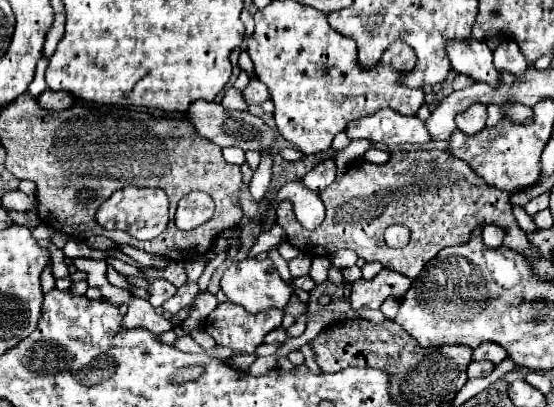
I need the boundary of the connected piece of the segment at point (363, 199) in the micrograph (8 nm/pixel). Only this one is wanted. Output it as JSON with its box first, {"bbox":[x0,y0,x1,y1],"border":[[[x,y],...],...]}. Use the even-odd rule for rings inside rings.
{"bbox":[276,151,534,279],"border":[[[394,151],[384,165],[360,161],[358,167],[350,167],[318,195],[326,207],[326,219],[320,229],[304,229],[288,199],[280,201],[276,209],[278,225],[284,227],[288,243],[310,257],[326,257],[340,249],[352,249],[366,261],[378,261],[388,269],[416,279],[424,265],[446,245],[466,243],[478,223],[496,223],[508,229],[504,245],[520,249],[534,259],[534,251],[530,251],[526,235],[512,215],[510,193],[488,185],[466,161],[456,159],[450,151]],[[394,223],[406,225],[412,233],[404,249],[390,249],[384,243],[384,229]]]}

